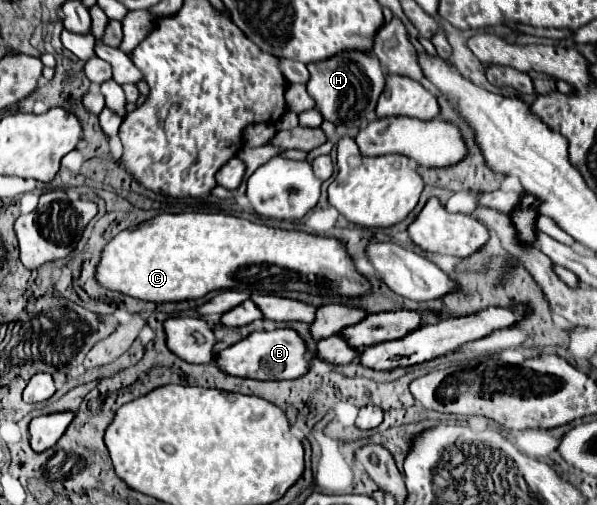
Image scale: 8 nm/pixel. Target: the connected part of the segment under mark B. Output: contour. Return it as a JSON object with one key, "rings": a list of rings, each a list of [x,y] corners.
{"rings":[[[272,330],[272,332],[252,332],[248,338],[224,348],[216,354],[214,362],[224,374],[238,378],[254,378],[254,380],[292,380],[302,376],[310,362],[304,358],[306,346],[302,338],[294,330]]]}

